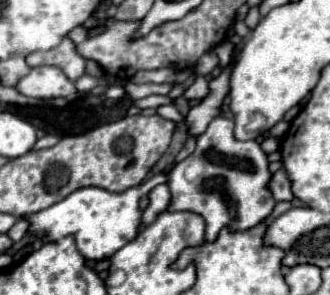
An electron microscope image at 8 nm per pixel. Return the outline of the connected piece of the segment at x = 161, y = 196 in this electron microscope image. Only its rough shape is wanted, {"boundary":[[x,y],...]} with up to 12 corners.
{"boundary":[[167,184],[149,192],[149,206],[143,210],[143,226],[167,210],[171,194]]}

